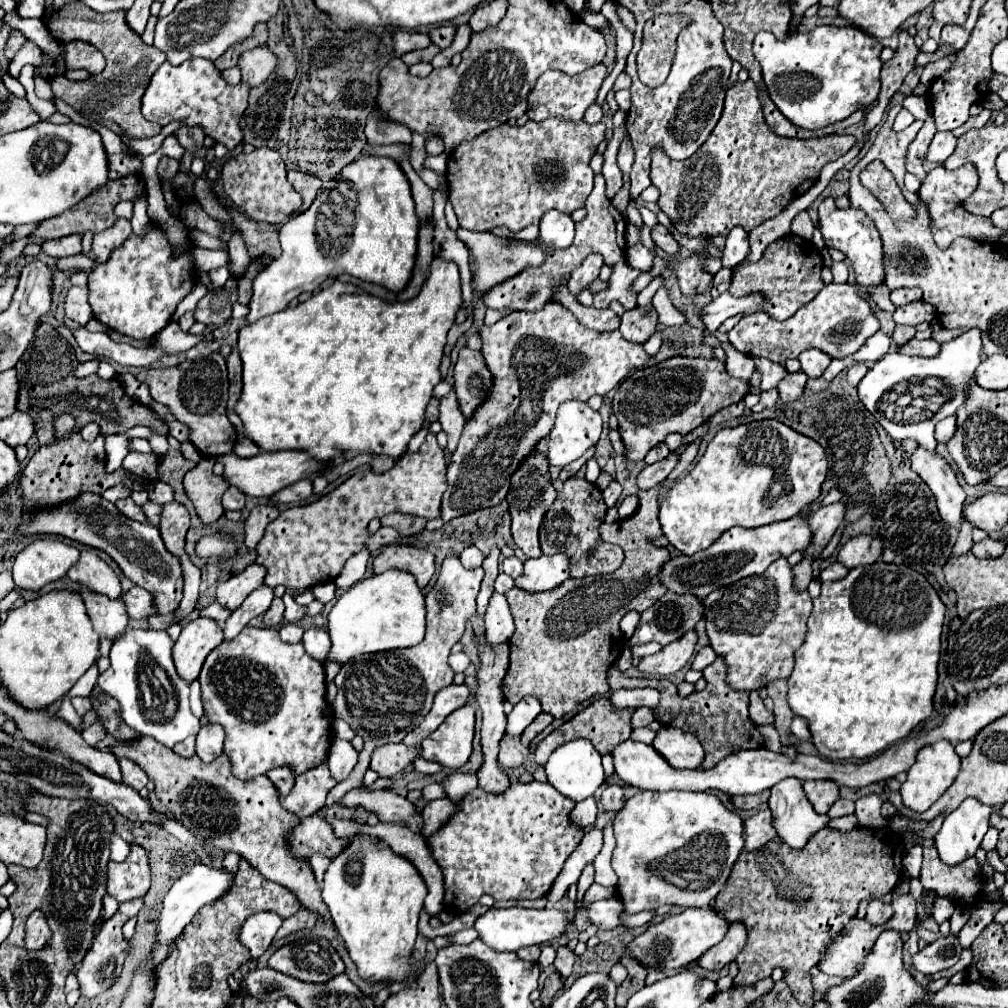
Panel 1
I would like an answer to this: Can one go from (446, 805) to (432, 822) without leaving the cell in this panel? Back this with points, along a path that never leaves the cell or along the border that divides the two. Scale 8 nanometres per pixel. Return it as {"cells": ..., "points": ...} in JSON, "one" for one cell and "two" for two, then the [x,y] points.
{"cells":"one","points":[[439,814]]}

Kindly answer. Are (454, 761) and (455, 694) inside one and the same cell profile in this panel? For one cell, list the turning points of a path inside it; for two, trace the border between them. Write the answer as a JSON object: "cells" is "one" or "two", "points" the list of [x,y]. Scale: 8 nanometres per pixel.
{"cells":"two","points":[[421,746],[422,741],[428,735],[434,733],[450,713],[467,704]]}

